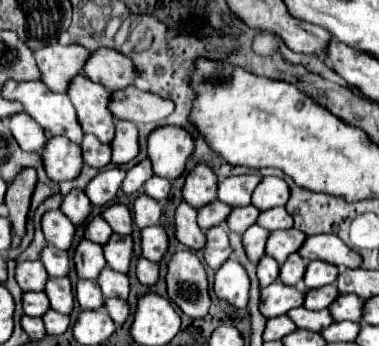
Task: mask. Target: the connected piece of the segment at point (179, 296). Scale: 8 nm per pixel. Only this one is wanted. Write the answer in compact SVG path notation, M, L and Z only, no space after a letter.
M181 250L171 258L167 270L167 292L189 318L197 320L207 316L211 306L209 282L195 252Z

